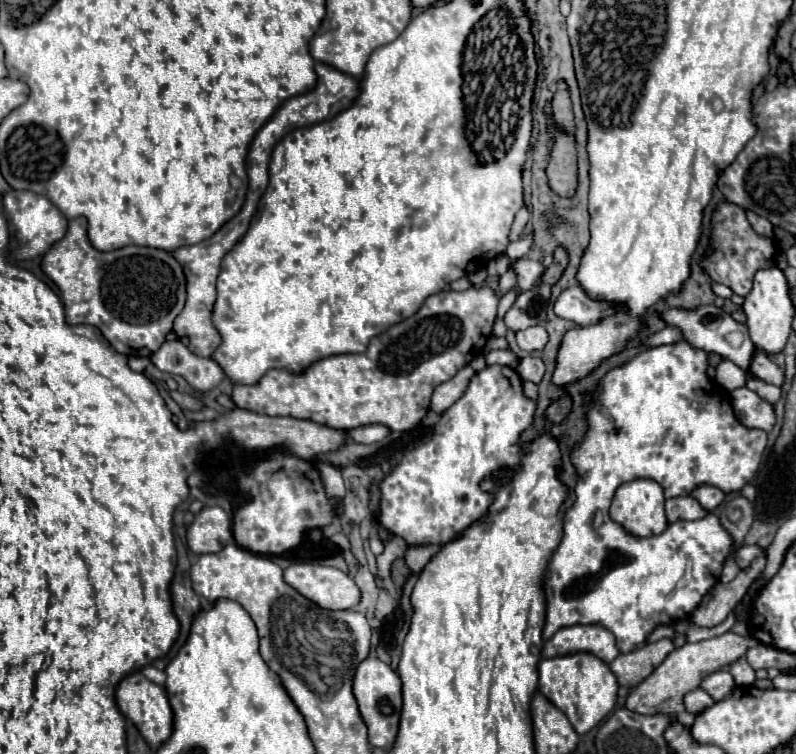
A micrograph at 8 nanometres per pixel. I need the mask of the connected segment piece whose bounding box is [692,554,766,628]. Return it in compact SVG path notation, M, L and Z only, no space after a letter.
M766 554L754 558L752 564L748 568L744 568L732 582L728 582L728 584L718 582L704 596L702 604L694 610L694 614L692 614L694 624L696 626L708 626L708 628L720 624L732 612L732 608L744 598L744 594L748 592L752 582L756 578L760 578L764 566L766 566Z

